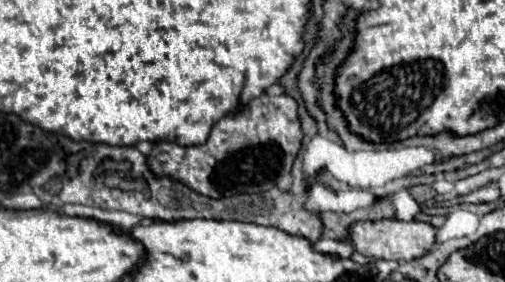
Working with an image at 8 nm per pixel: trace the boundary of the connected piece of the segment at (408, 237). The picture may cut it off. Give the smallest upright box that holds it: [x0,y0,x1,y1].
[352,219,438,261]

